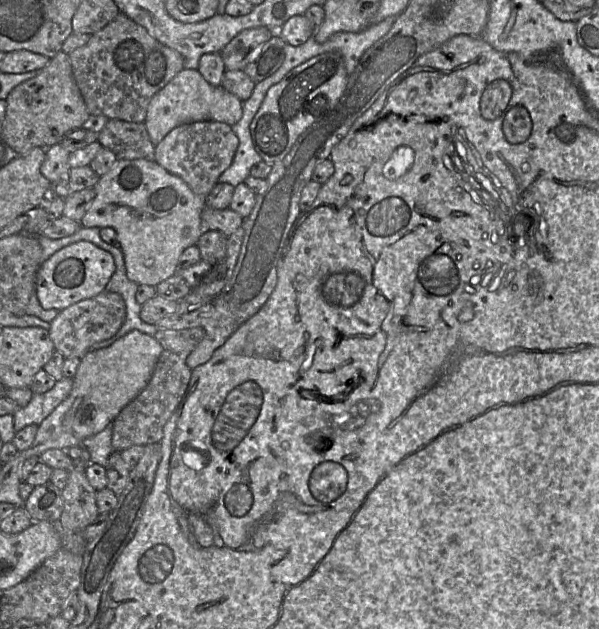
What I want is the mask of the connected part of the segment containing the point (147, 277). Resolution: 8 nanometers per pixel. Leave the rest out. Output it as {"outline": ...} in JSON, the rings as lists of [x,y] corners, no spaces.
{"outline":[[[117,160],[106,174],[100,176],[94,189],[95,197],[80,224],[86,228],[111,227],[116,231],[127,277],[138,285],[156,286],[174,275],[183,251],[189,246],[196,245],[205,230],[201,213],[205,207],[206,197],[195,194],[183,179],[168,172],[156,161]]]}

